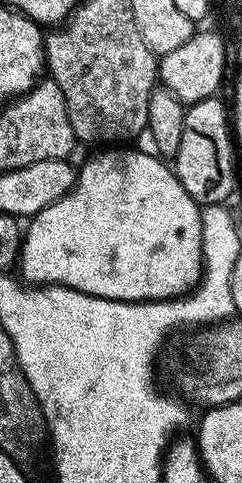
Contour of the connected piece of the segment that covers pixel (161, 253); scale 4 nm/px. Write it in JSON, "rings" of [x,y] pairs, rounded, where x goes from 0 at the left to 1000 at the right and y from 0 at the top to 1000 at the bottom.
{"rings":[[[438,308],[426,321],[405,321],[393,329],[372,329],[355,340],[335,342],[331,352],[318,356],[318,385],[302,395],[281,400],[273,408],[248,414],[231,424],[215,424],[198,433],[169,437],[161,445],[136,447],[120,455],[116,468],[99,478],[99,501],[91,507],[91,534],[83,538],[83,563],[91,561],[87,576],[103,580],[112,588],[140,594],[277,594],[302,602],[326,602],[351,611],[376,611],[401,619],[455,619],[467,627],[678,627],[694,619],[744,619],[781,613],[785,605],[835,584],[835,571],[843,567],[843,547],[835,542],[835,439],[839,431],[818,424],[814,416],[764,395],[760,383],[748,381],[731,362],[649,319],[616,317],[599,321],[587,313],[471,313],[488,308]]]}

